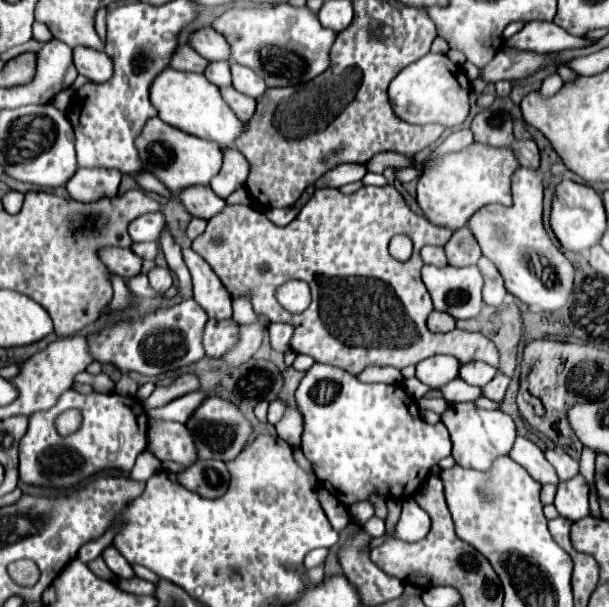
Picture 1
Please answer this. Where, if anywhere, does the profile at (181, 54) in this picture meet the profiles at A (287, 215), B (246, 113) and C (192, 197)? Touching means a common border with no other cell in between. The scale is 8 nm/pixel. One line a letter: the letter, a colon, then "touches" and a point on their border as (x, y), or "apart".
A: apart
B: apart
C: apart

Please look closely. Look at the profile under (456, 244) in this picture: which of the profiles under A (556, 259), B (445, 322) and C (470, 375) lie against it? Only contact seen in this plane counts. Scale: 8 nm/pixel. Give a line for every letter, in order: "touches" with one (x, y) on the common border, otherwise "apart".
A: touches (475, 239)
B: apart
C: apart

